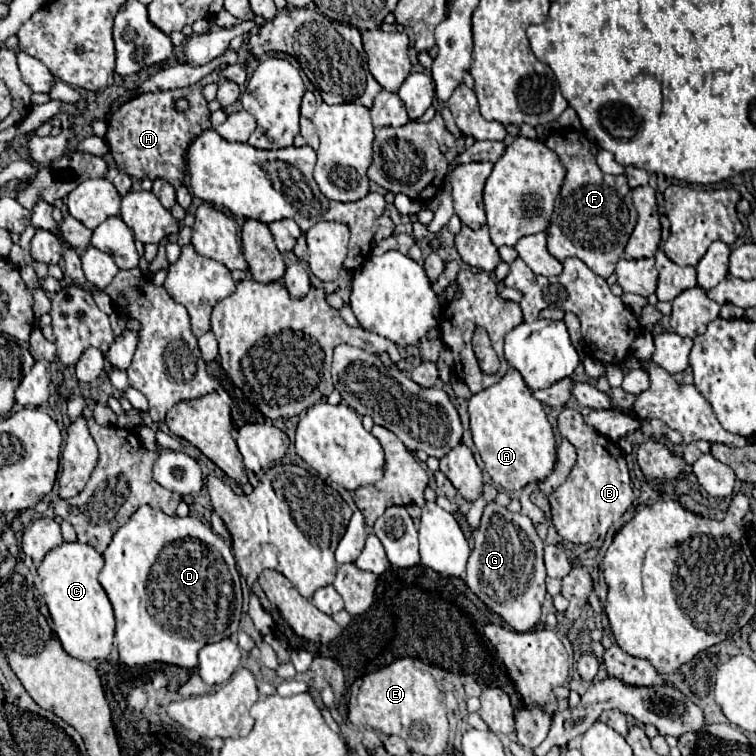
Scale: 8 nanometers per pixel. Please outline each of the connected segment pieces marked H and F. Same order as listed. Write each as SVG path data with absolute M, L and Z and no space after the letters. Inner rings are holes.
M219 72L207 74L199 84L189 88L175 88L175 90L163 90L163 92L149 92L139 94L131 100L127 100L109 120L107 134L109 136L109 148L113 154L113 160L117 168L127 172L133 178L163 178L175 188L183 184L185 176L185 162L183 162L183 150L187 148L187 142L195 138L205 128L211 128L209 122L209 108L207 100L201 94L201 88L209 82L219 80ZM185 98L189 102L189 108L185 112L175 110L175 100Z
M555 132L545 140L545 146L553 150L559 156L559 162L565 166L565 180L547 228L547 250L557 260L575 256L583 260L597 276L609 278L615 272L615 266L637 224L637 210L631 200L627 178L603 174L595 162L593 142L589 142L581 132Z

